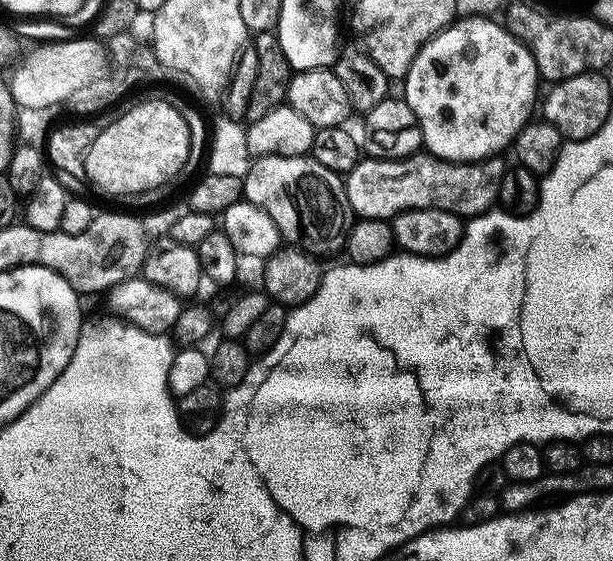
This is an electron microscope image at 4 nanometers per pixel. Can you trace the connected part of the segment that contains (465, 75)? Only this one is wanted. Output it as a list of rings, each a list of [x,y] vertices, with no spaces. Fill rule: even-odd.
[[[461,18],[454,21],[453,25],[440,30],[434,38],[426,44],[419,52],[419,56],[415,56],[415,64],[411,64],[411,68],[407,72],[407,76],[403,79],[403,97],[405,103],[411,108],[411,112],[415,112],[417,117],[417,126],[421,130],[421,140],[424,149],[428,153],[434,154],[436,158],[445,158],[449,162],[481,162],[485,158],[492,158],[500,155],[502,152],[508,151],[512,147],[513,141],[517,138],[517,133],[523,127],[529,125],[534,117],[533,105],[538,105],[539,94],[537,98],[537,82],[539,83],[539,75],[537,73],[537,65],[531,56],[531,52],[525,47],[520,40],[517,39],[509,30],[505,29],[500,21],[488,18]]]

